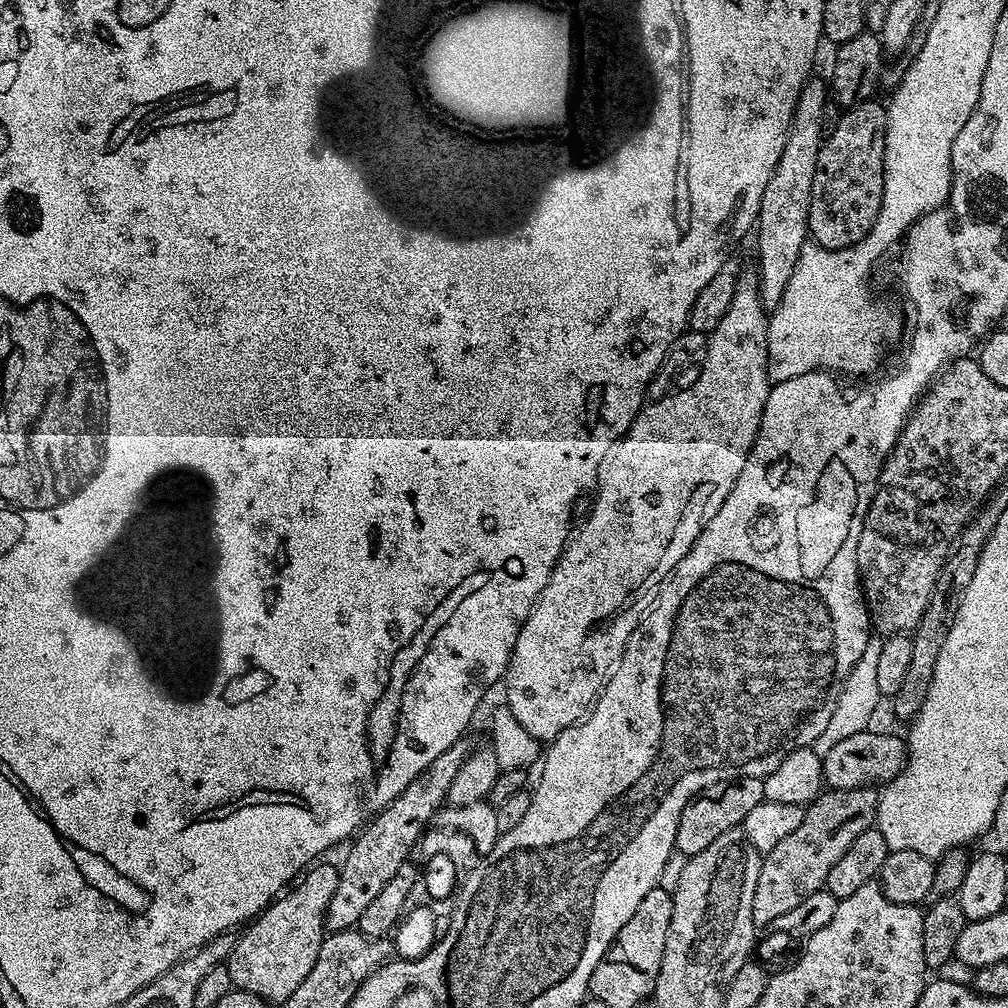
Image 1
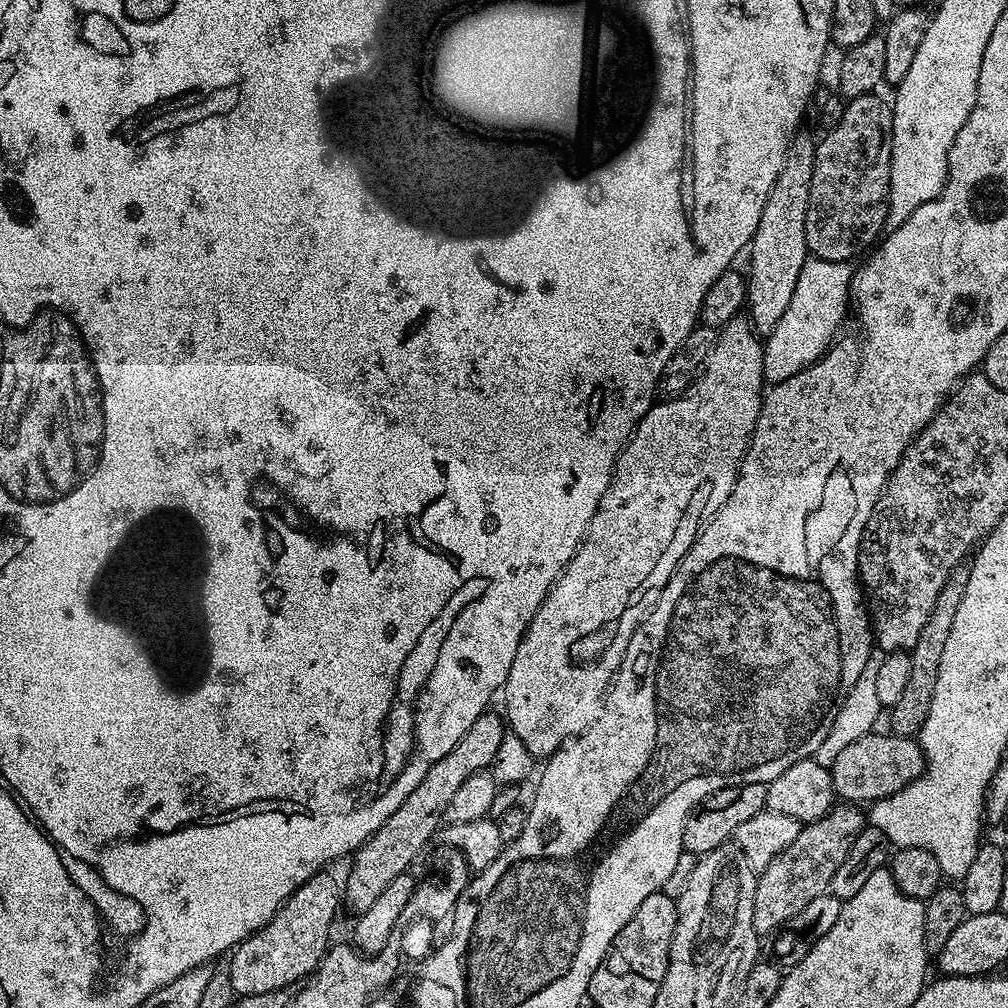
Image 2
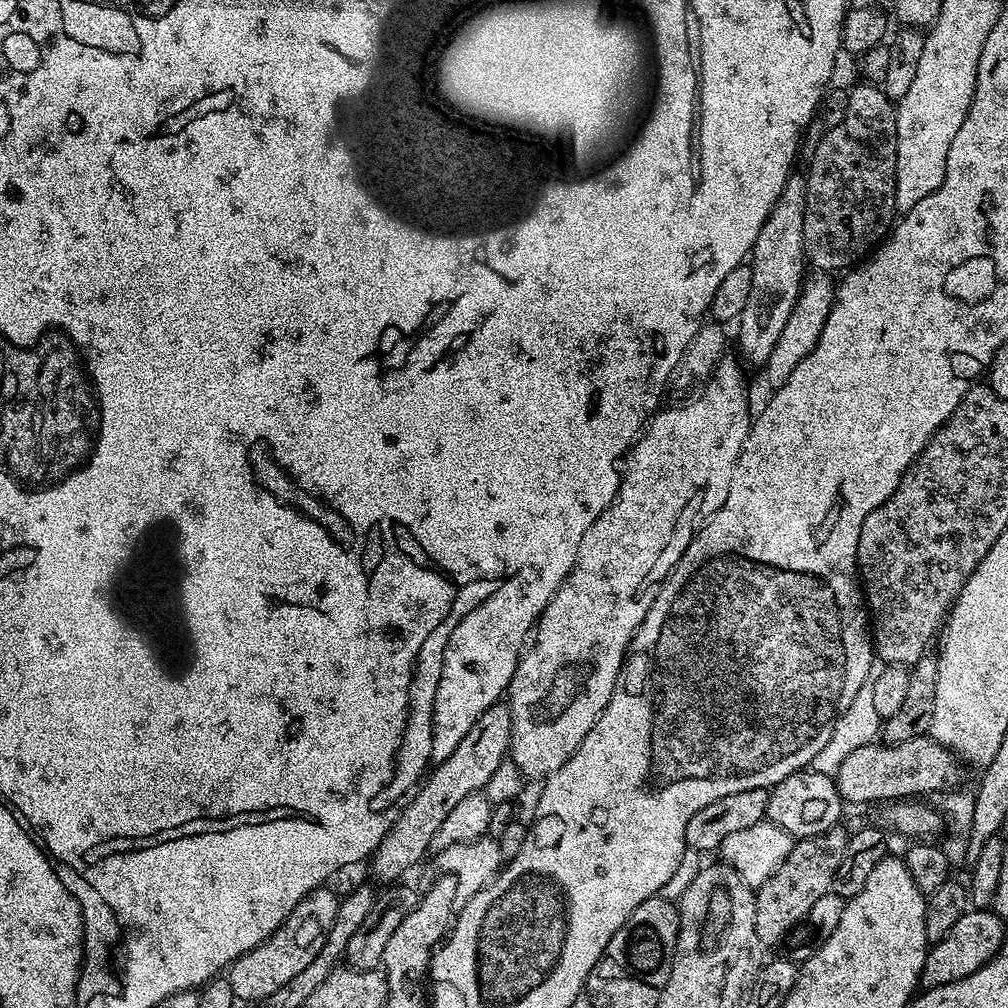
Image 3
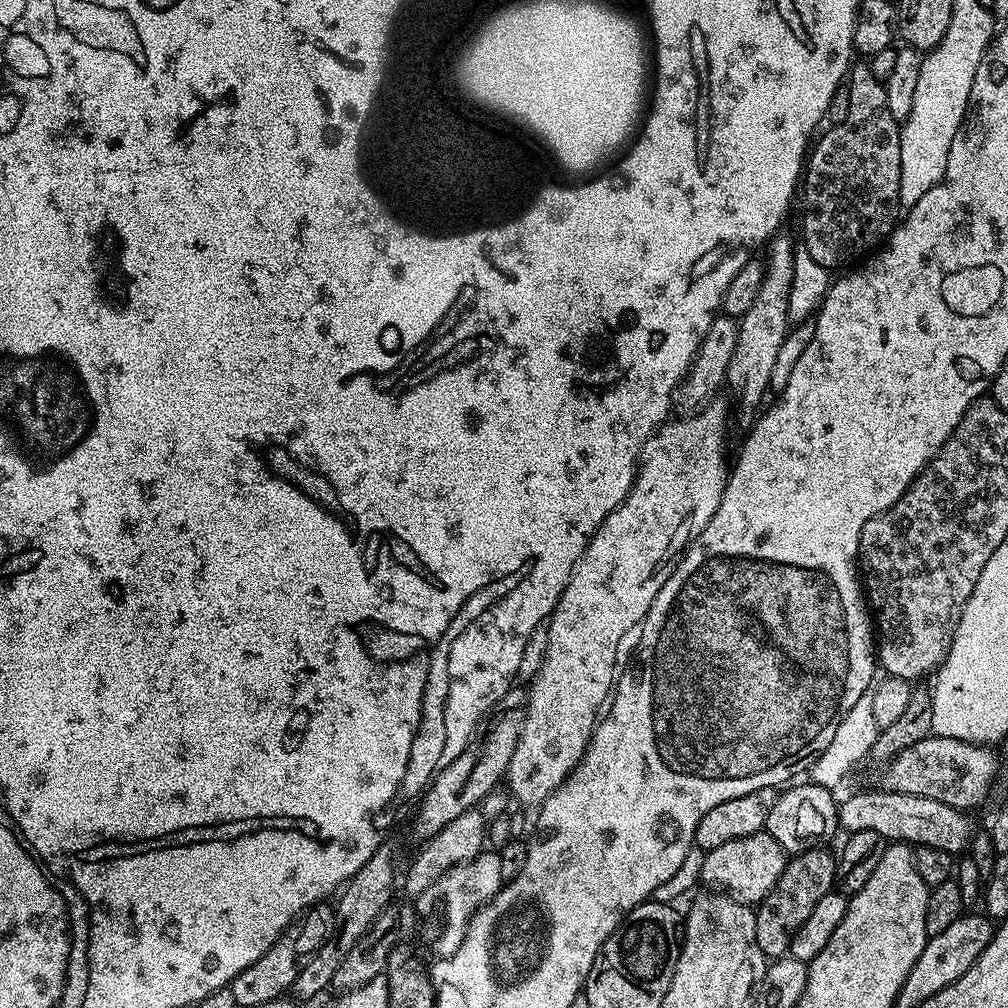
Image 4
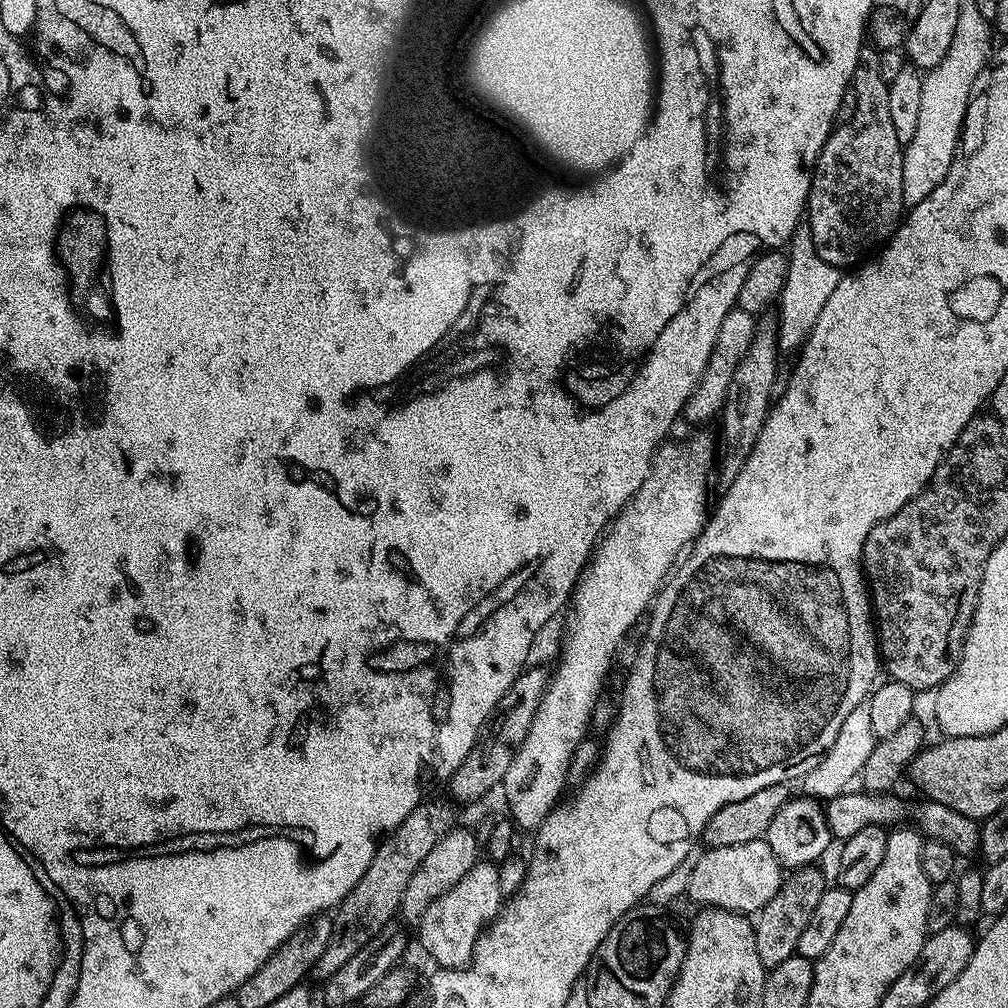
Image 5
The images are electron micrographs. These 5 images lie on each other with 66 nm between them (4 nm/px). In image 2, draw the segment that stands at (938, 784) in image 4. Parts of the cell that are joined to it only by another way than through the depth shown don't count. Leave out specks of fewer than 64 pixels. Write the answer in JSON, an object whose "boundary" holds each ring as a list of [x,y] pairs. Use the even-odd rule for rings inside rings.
{"boundary":[[[879,730],[850,742],[850,746],[838,750],[838,758],[834,758],[830,769],[832,774],[832,791],[841,801],[875,802],[893,796],[910,782],[924,775],[924,749],[910,736],[887,734],[883,736]]]}

